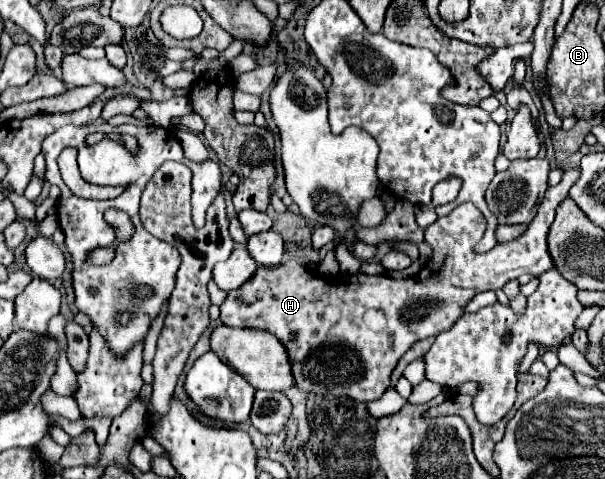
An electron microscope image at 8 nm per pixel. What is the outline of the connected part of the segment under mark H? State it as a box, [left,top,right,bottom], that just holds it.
[221,168,579,402]

